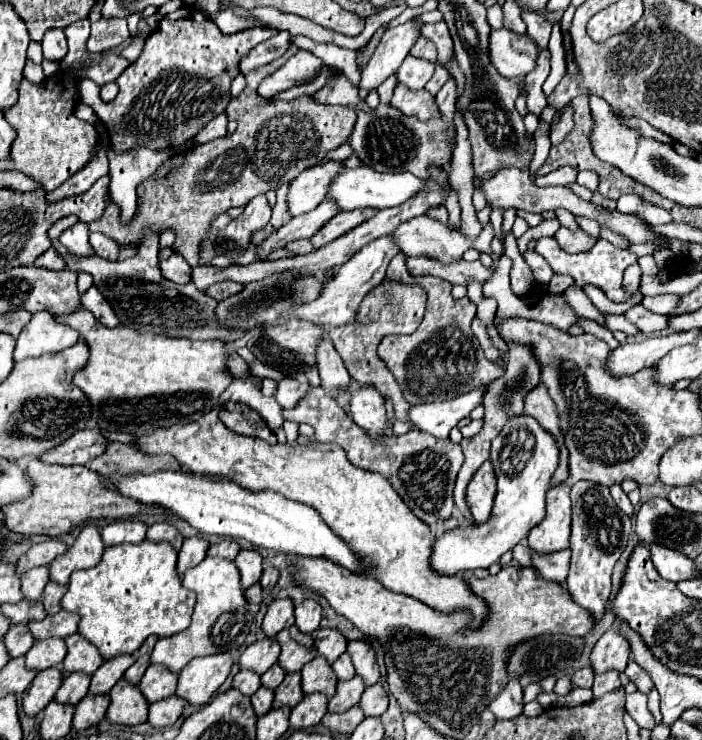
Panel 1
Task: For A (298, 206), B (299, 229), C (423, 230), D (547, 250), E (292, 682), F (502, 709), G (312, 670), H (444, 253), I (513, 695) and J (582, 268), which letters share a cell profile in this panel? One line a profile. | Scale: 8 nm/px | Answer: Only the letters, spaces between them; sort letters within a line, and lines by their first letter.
A
B
C H
D J
E
F I
G

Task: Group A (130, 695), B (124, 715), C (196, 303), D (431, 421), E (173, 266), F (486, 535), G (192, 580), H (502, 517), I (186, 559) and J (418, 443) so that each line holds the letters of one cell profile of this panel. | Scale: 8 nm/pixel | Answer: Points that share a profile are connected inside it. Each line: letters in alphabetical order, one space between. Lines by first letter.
A B
C
D
E
F H
G
I
J

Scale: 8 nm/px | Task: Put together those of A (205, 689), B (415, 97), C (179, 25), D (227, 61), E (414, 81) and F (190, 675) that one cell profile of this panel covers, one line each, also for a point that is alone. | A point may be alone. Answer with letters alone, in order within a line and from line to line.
A F
B
C D
E

